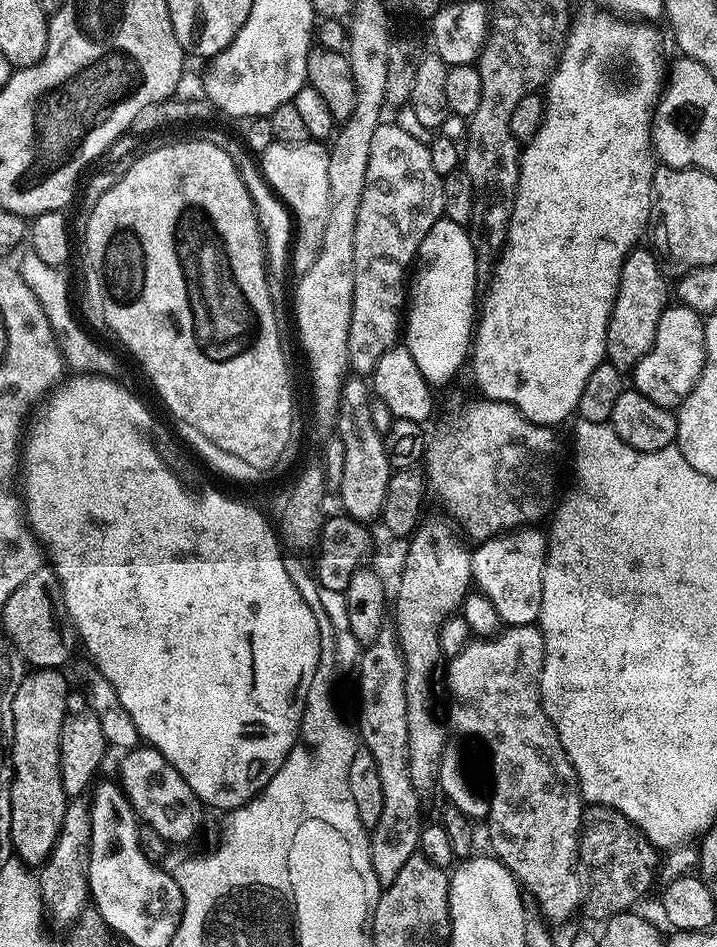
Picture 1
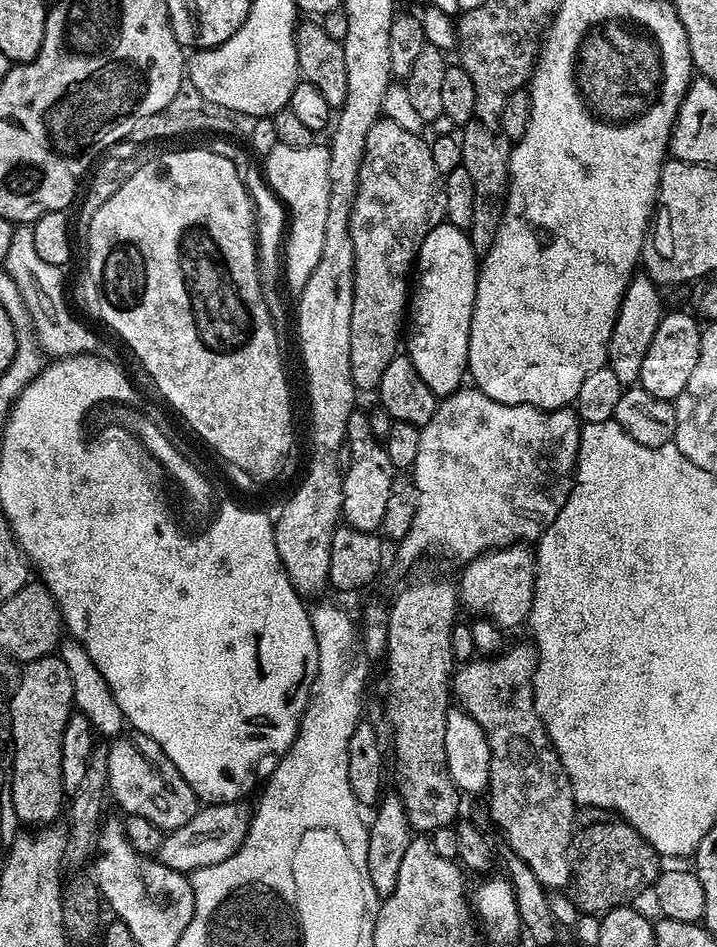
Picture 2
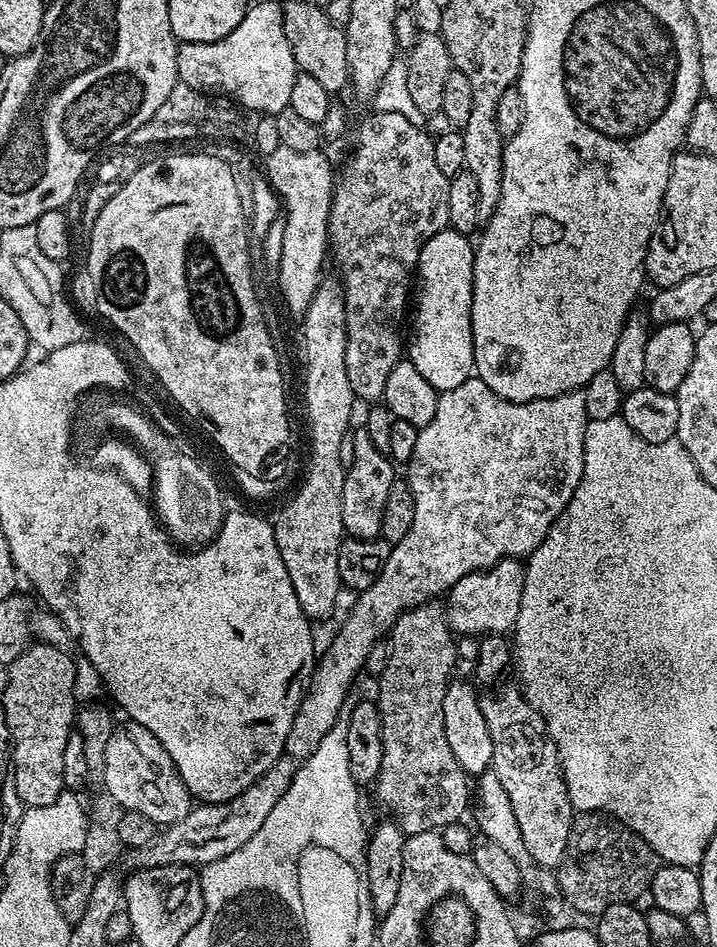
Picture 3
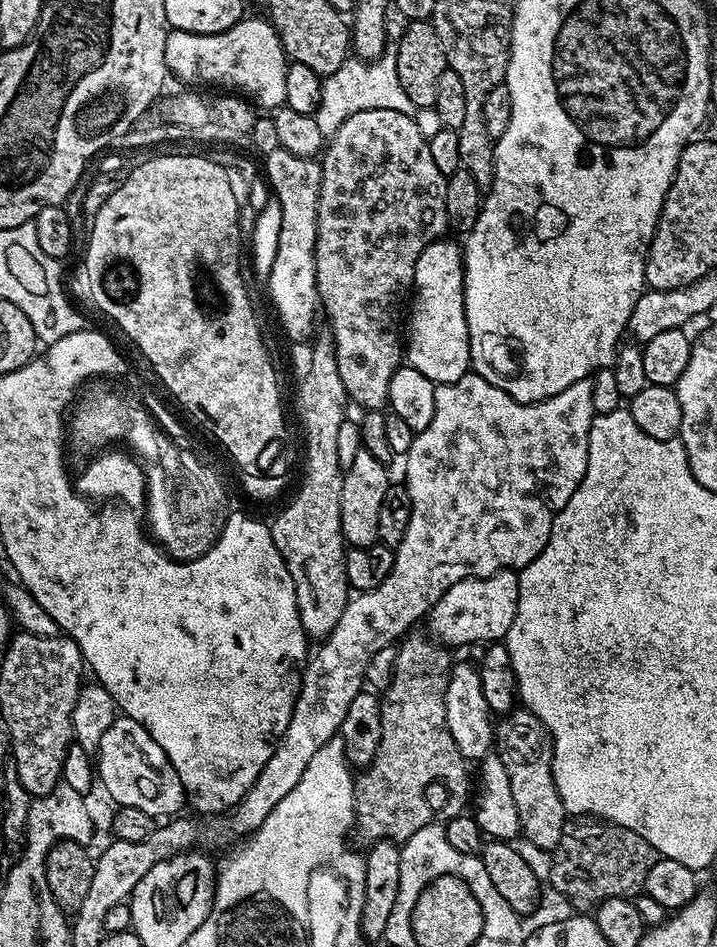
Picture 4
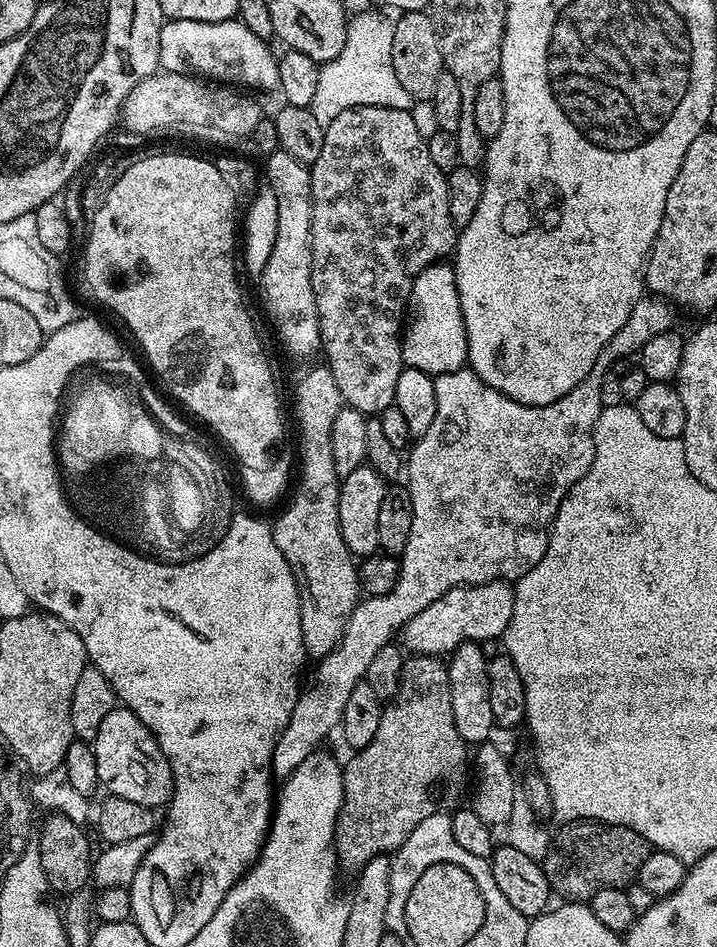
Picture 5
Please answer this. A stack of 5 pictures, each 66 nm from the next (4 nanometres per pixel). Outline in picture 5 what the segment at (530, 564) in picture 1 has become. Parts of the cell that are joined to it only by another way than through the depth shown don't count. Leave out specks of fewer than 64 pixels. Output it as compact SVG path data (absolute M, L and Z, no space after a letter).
M509 581L466 584L463 588L455 588L442 594L438 602L430 602L426 610L414 614L414 618L410 618L410 622L406 622L402 629L403 647L417 656L444 658L455 652L460 644L503 637L513 614L514 588Z

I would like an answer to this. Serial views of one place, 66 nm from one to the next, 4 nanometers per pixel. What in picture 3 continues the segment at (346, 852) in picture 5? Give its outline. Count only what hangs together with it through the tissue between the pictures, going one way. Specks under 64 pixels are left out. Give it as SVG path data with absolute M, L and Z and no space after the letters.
M439 603L420 604L402 613L390 633L388 664L378 677L380 717L382 718L382 766L374 785L376 800L384 808L396 808L394 823L405 837L434 832L457 823L470 808L470 777L463 772L446 742L446 722L442 722L442 698L454 679L452 667L458 664L454 633Z

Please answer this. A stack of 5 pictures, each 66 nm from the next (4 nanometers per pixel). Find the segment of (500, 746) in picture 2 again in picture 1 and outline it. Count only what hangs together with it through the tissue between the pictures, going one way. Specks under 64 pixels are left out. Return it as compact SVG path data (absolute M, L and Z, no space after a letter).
M518 624L508 626L499 634L491 638L476 638L469 642L462 650L462 654L451 657L448 664L448 696L452 701L448 704L448 716L452 719L452 724L460 732L465 732L468 736L477 736L482 743L488 747L488 752L492 755L492 792L488 801L488 836L492 839L491 851L497 860L501 860L513 876L520 881L523 891L534 901L540 909L545 921L568 920L572 916L572 911L579 909L582 904L582 880L576 877L578 872L578 841L582 831L582 819L580 820L580 785L576 783L576 775L572 769L571 762L566 758L562 750L562 742L550 722L550 718L544 713L544 707L540 701L540 671L544 665L544 639L539 627L531 624Z

